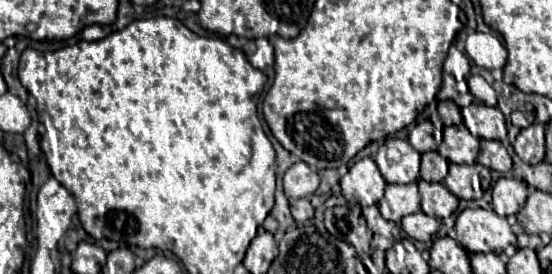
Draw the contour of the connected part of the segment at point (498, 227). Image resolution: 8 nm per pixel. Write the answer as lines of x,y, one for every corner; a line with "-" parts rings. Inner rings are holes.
465,208
455,222
457,242
471,254
495,252
501,254
507,246
515,246
517,238
511,232
507,218
497,216
493,210

